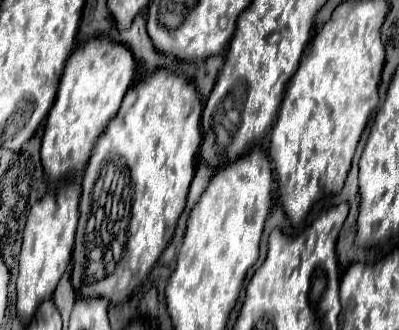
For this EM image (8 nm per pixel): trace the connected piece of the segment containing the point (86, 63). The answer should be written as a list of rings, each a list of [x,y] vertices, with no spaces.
[[[106,36],[86,40],[70,54],[42,138],[42,164],[50,182],[58,182],[86,168],[96,138],[116,116],[122,96],[130,88],[136,72],[138,62],[130,48]]]

